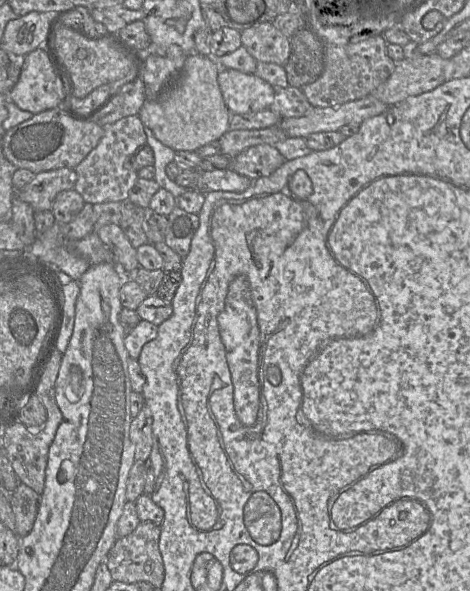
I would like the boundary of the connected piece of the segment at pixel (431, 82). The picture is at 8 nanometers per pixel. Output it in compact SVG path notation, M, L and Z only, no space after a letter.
M409 41L404 49L404 58L395 63L393 73L370 95L392 106L407 98L429 92L445 82L443 69L445 59L437 53L423 55L417 52L416 44Z

